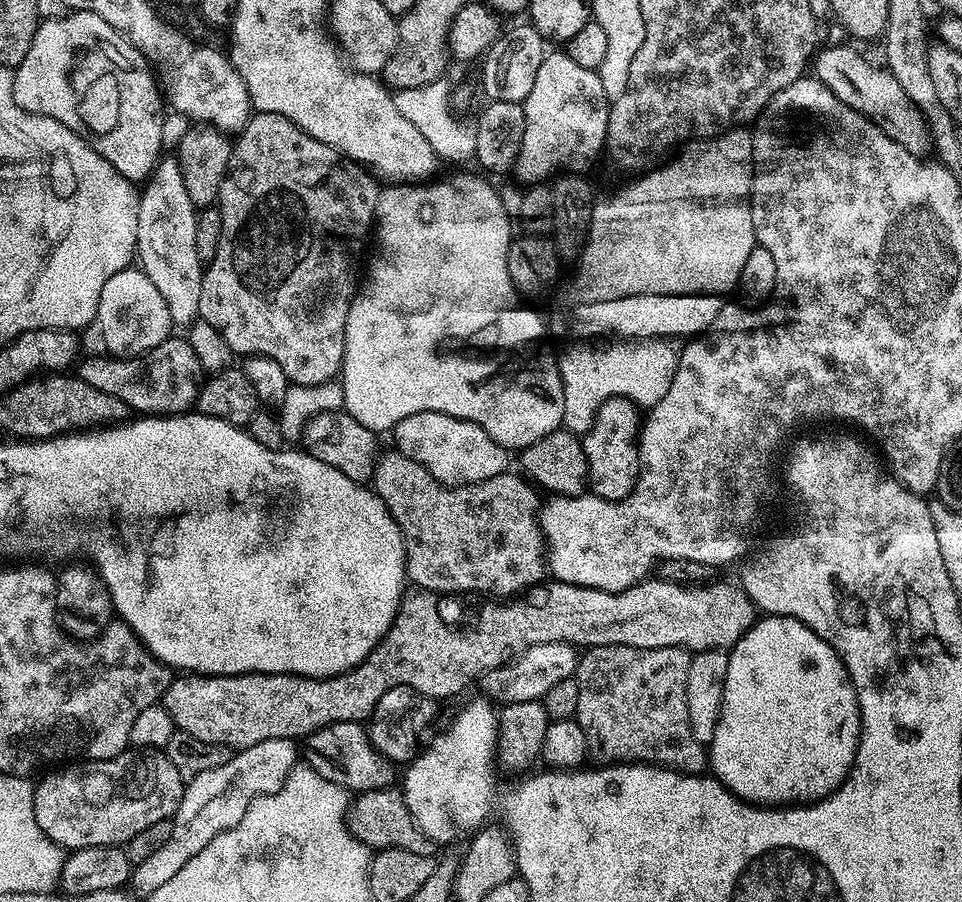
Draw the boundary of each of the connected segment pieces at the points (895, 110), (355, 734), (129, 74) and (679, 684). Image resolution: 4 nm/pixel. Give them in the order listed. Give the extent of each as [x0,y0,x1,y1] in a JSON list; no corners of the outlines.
[[814,47,933,158],[306,722,397,794],[12,10,166,182],[574,644,709,776]]

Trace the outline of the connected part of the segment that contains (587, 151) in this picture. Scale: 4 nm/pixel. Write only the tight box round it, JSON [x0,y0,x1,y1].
[514,50,610,186]

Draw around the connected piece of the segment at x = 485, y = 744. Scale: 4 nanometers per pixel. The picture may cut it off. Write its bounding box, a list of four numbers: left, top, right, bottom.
[402,699,498,846]

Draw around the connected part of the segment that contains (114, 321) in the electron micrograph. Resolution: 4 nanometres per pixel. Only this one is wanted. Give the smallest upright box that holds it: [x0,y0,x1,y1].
[95,267,174,358]

